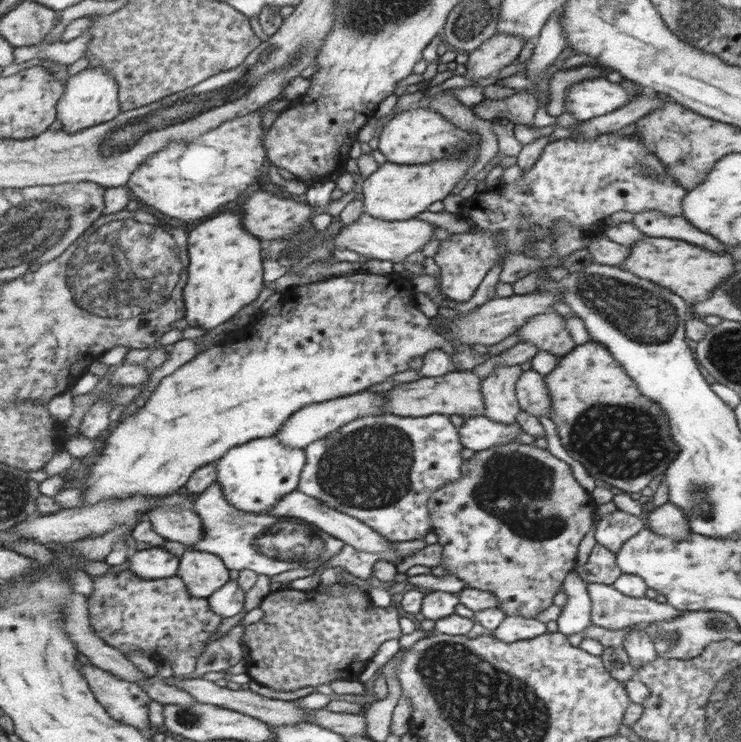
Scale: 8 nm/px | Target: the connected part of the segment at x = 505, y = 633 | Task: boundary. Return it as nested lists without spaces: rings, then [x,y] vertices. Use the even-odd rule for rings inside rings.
[[[517,615],[505,617],[497,628],[489,632],[500,641],[511,643],[516,640],[533,638],[547,632],[545,623],[535,618],[525,618]]]

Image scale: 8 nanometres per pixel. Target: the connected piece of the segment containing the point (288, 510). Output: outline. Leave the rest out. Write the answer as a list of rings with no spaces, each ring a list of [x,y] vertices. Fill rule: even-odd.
[[[299,490],[286,496],[277,506],[272,508],[270,513],[275,517],[289,517],[301,519],[305,523],[311,523],[329,536],[344,542],[344,544],[350,544],[355,550],[374,552],[375,554],[397,553],[393,550],[393,544],[390,541],[387,541],[383,536],[379,536],[377,532],[373,532],[371,528],[367,528],[365,524],[361,524],[359,520],[333,510],[321,500],[308,496]]]

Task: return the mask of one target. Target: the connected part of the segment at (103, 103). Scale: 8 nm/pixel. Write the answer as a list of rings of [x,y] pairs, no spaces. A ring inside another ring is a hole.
[[[87,66],[69,76],[66,91],[58,104],[58,119],[68,133],[109,123],[121,115],[120,84],[103,67]]]

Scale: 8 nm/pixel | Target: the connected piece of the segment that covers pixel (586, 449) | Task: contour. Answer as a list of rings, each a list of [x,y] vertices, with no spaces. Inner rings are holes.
[[[591,340],[573,347],[567,355],[560,357],[551,372],[544,375],[552,405],[549,418],[555,424],[560,445],[569,457],[581,464],[591,478],[627,494],[639,493],[644,489],[653,476],[659,476],[665,471],[679,452],[677,444],[673,444],[669,438],[669,426],[663,412],[659,412],[659,406],[649,398],[641,396],[631,380],[605,345]]]

